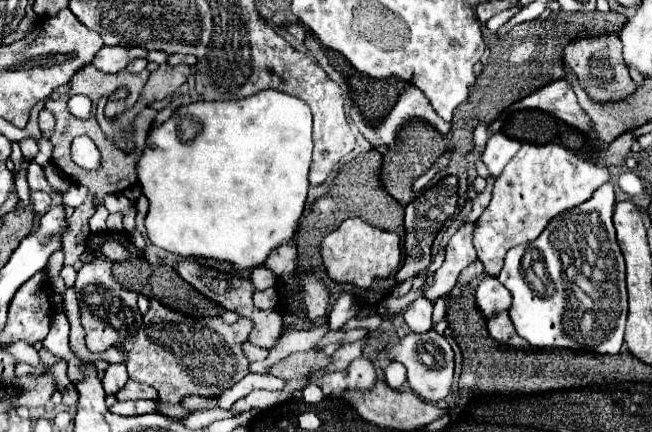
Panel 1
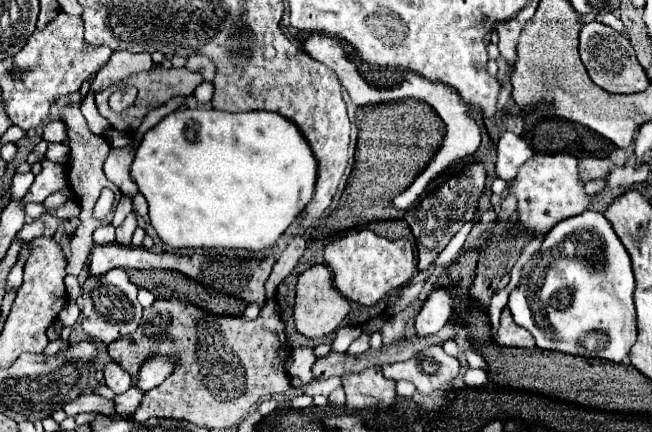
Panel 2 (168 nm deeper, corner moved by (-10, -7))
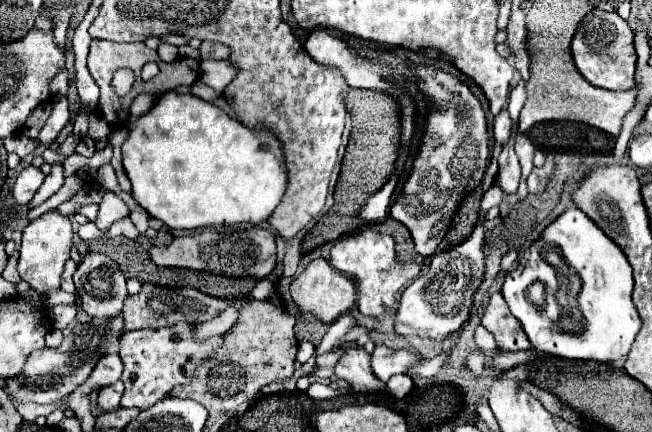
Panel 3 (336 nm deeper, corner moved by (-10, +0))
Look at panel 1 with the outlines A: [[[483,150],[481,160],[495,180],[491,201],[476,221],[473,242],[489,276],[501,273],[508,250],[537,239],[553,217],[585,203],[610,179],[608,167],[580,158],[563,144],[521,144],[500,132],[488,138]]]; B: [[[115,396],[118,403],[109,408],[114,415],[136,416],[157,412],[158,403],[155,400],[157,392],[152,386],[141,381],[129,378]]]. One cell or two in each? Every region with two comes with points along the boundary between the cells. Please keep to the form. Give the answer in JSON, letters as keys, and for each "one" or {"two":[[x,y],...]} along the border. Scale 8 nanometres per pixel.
{"A":{"two":[[521,144],[501,172],[494,177]]},"B":{"two":[[154,400],[130,399],[118,402]]}}

